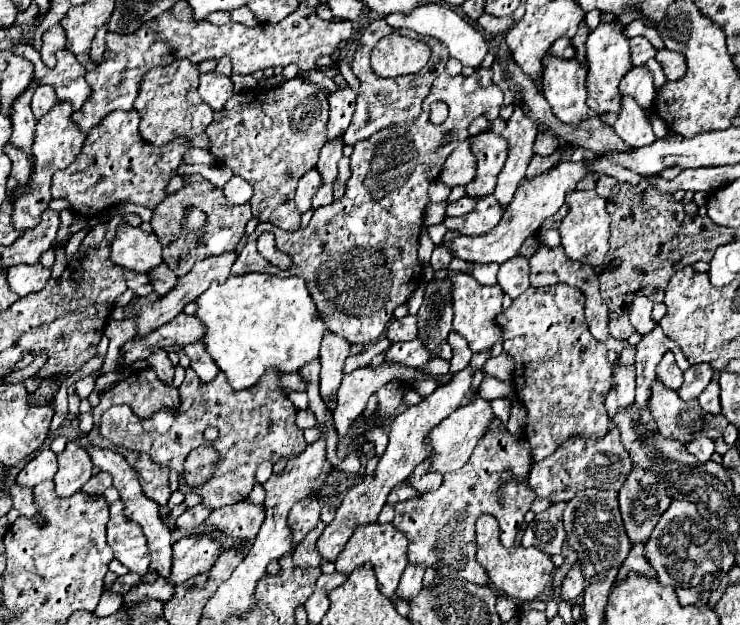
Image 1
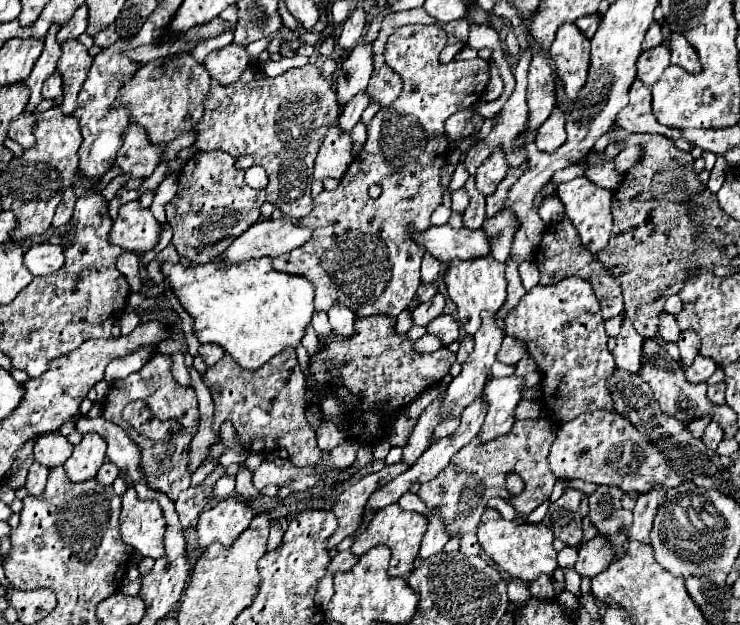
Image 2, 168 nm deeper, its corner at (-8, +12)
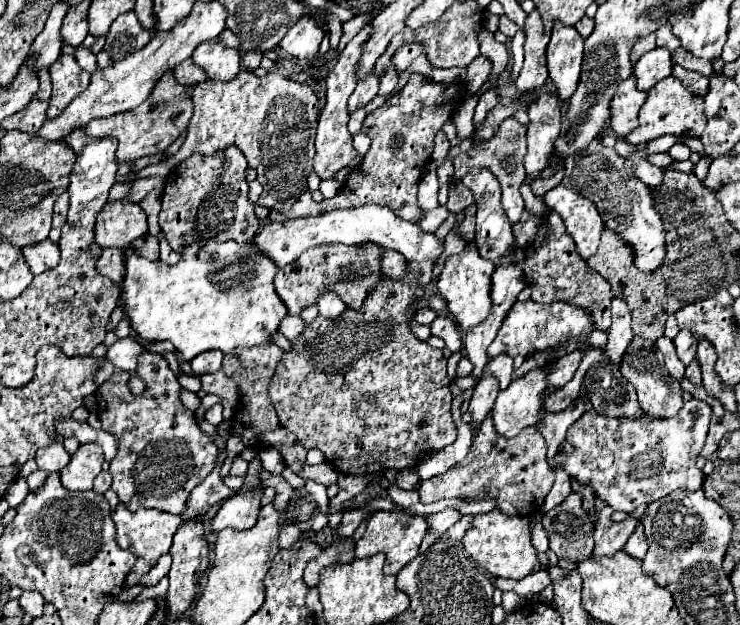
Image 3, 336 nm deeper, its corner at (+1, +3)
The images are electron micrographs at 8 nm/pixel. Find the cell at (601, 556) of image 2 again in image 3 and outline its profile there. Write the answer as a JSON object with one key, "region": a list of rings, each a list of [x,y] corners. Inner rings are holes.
{"region":[[[604,507],[600,511],[596,531],[594,531],[594,541],[596,541],[596,547],[594,547],[594,553],[592,553],[594,559],[610,557],[616,551],[624,549],[628,537],[634,533],[634,529],[640,523],[638,517],[630,517],[630,519],[616,523],[616,521],[612,521],[612,513],[614,511],[610,507]]]}

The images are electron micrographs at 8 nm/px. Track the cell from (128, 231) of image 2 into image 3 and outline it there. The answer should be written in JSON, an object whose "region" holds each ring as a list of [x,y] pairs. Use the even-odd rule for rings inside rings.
{"region":[[[132,201],[106,203],[96,215],[96,243],[102,249],[126,249],[146,231],[146,213]]]}

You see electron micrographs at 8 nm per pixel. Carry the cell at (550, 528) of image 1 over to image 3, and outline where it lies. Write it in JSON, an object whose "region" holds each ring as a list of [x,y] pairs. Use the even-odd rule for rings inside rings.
{"region":[[[570,493],[558,507],[544,513],[542,519],[548,535],[550,549],[568,561],[584,561],[594,549],[594,523],[582,507],[582,497]]]}

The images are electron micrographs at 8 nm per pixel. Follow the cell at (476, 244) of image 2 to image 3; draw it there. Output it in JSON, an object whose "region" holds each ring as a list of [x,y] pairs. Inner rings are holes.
{"region":[[[374,203],[352,209],[336,209],[310,217],[290,217],[280,223],[270,223],[262,229],[262,233],[254,237],[254,243],[262,253],[268,253],[268,257],[272,257],[272,261],[276,261],[278,267],[296,261],[308,247],[324,243],[344,243],[344,245],[374,243],[402,253],[408,263],[424,261],[428,257],[438,259],[438,255],[442,253],[442,245],[434,233],[426,233],[418,225],[396,217],[386,205],[374,205]]]}

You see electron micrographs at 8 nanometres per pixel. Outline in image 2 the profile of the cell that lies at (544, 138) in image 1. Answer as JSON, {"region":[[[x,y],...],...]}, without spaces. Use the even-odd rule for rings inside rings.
{"region":[[[555,108],[549,118],[545,120],[545,124],[537,130],[535,144],[541,152],[553,152],[565,142],[565,138],[567,138],[565,122],[565,114]]]}

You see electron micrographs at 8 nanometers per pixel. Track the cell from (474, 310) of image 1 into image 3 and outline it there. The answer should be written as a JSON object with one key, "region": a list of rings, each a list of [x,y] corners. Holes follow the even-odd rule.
{"region":[[[468,243],[462,253],[448,257],[448,261],[446,261],[444,269],[442,269],[442,275],[440,275],[438,283],[436,283],[438,291],[440,291],[440,297],[444,297],[448,301],[450,313],[456,317],[458,325],[464,331],[468,327],[474,327],[480,321],[484,321],[484,317],[488,317],[488,313],[490,313],[490,307],[492,307],[492,301],[490,301],[492,269],[494,269],[492,261],[480,257],[478,247],[472,245],[472,243]]]}

